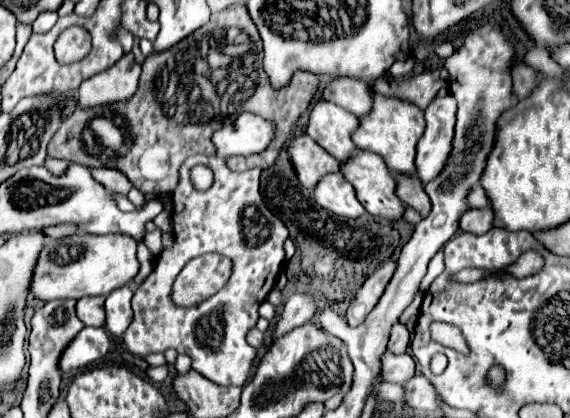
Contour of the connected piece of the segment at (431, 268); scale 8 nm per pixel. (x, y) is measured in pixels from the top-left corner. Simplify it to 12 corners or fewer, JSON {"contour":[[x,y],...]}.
{"contour":[[444,252],[430,260],[420,290],[426,292],[444,272]]}

